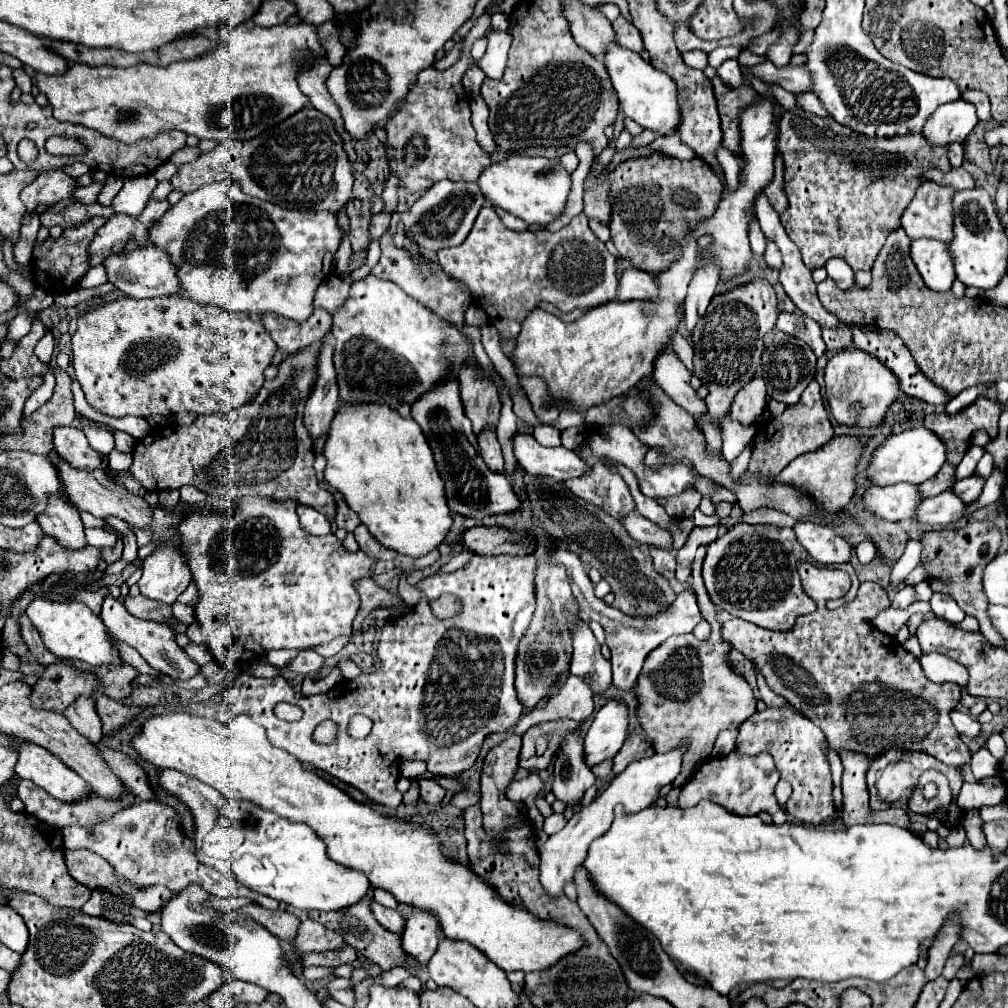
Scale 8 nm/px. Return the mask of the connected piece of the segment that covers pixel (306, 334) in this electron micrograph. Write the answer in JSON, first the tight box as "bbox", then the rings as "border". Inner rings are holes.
{"bbox":[260,309,332,353],"border":[[[314,309],[304,323],[298,323],[276,313],[264,313],[260,315],[260,323],[282,353],[294,353],[308,345],[320,343],[322,337],[330,331],[332,317],[324,309]]]}

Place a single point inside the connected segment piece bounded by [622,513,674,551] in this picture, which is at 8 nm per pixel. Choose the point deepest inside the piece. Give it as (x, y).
(639, 527)

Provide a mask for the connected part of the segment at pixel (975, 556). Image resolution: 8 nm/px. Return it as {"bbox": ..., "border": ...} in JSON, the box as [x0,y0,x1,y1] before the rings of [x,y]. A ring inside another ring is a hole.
{"bbox":[922,521,1006,647],"border":[[[968,521],[960,529],[944,529],[944,531],[928,533],[922,539],[922,545],[924,545],[922,561],[930,565],[926,579],[932,585],[932,589],[952,595],[956,603],[966,611],[966,615],[972,615],[978,619],[980,631],[990,643],[996,643],[998,647],[1006,647],[1006,639],[994,633],[990,619],[986,617],[988,601],[986,601],[986,595],[982,593],[982,571],[996,557],[1000,541],[1002,541],[1002,535],[994,525],[980,523],[980,521]]]}

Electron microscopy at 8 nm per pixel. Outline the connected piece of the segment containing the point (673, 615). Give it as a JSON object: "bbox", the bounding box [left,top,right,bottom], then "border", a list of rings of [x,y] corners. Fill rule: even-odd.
{"bbox":[554,549,702,691],"border":[[[566,549],[562,553],[556,553],[554,561],[566,565],[568,573],[570,573],[570,581],[572,581],[572,591],[574,591],[574,597],[580,605],[580,613],[584,617],[588,617],[590,621],[596,621],[604,627],[604,633],[606,633],[606,643],[612,651],[612,671],[614,671],[614,683],[628,691],[634,687],[636,679],[638,679],[638,673],[642,669],[642,663],[646,659],[646,655],[656,649],[660,643],[664,643],[668,637],[672,635],[682,635],[682,633],[690,633],[702,619],[700,615],[700,609],[698,609],[698,603],[696,603],[696,593],[692,589],[686,589],[682,593],[678,593],[674,605],[670,607],[670,613],[660,613],[658,617],[654,619],[636,619],[636,617],[628,617],[624,615],[622,611],[618,609],[612,609],[610,605],[606,605],[602,599],[598,599],[594,595],[594,587],[592,587],[592,581],[588,581],[588,571],[580,559],[578,553]]]}

